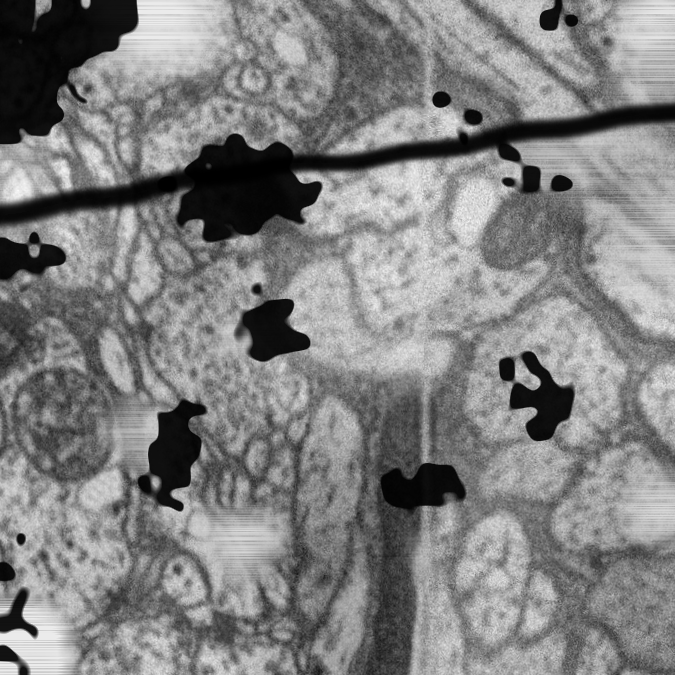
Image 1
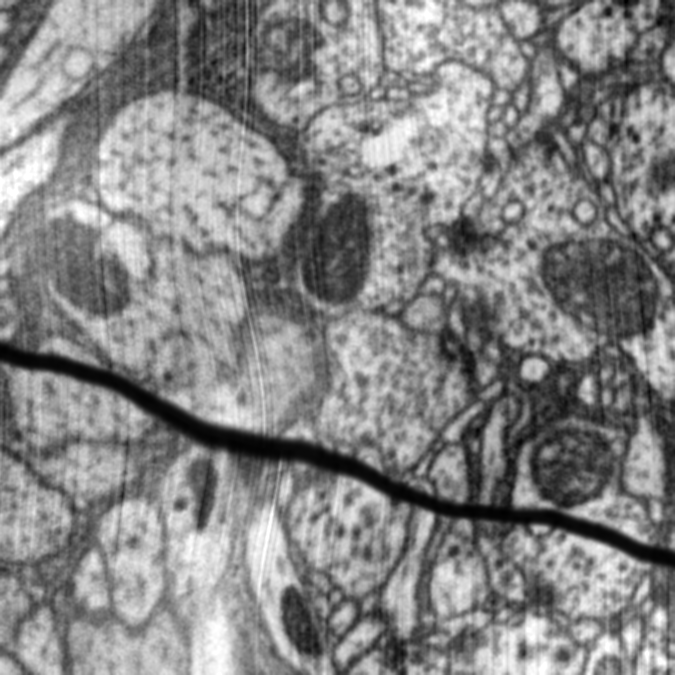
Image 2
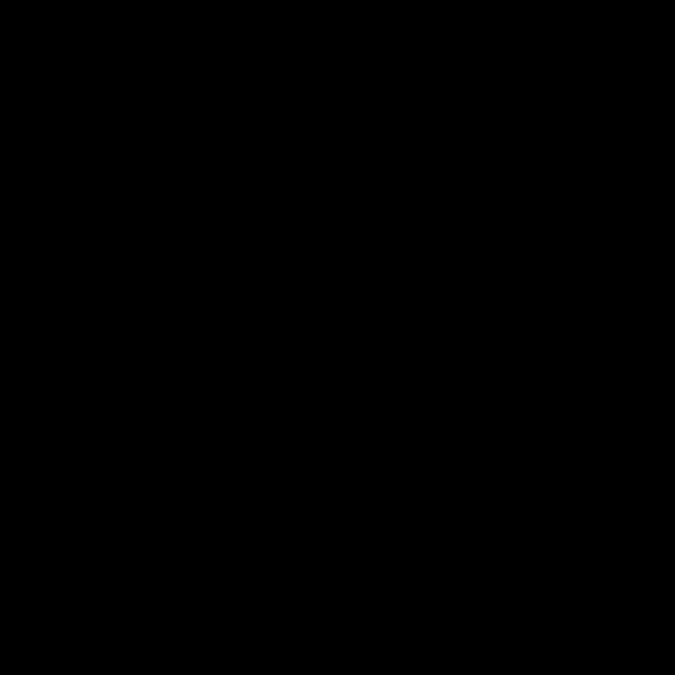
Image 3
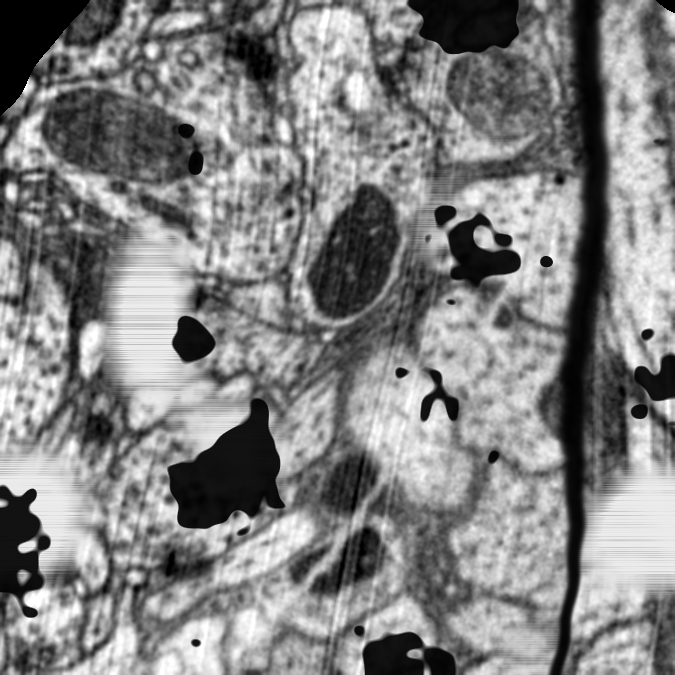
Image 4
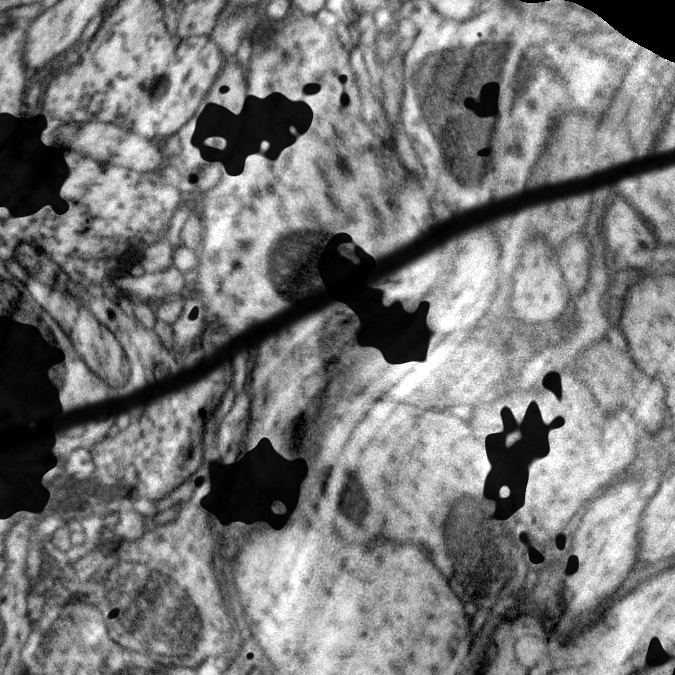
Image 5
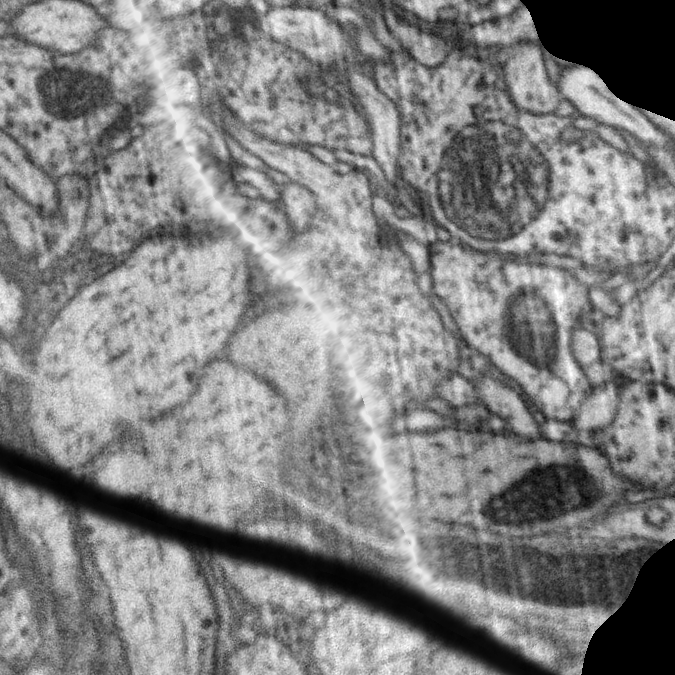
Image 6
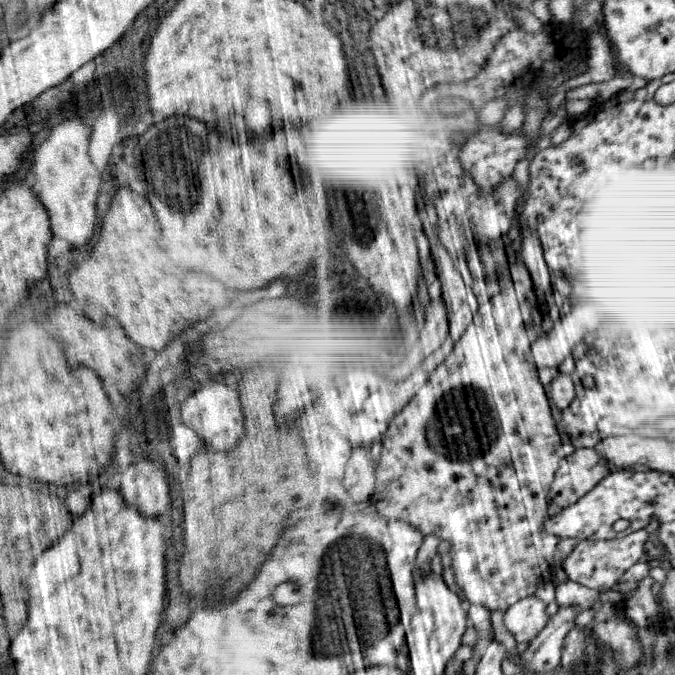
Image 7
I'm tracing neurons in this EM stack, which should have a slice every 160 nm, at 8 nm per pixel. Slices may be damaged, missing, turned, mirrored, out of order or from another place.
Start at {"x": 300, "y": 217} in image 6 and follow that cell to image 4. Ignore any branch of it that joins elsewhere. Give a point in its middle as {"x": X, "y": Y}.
{"x": 266, "y": 301}

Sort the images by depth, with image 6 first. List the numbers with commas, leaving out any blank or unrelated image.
6, 1, 2, 4, 5, 7

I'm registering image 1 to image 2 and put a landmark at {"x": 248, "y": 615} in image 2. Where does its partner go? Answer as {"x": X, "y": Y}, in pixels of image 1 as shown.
{"x": 383, "y": 615}

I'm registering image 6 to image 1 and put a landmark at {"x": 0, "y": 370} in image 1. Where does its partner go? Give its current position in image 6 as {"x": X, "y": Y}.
{"x": 475, "y": 97}

